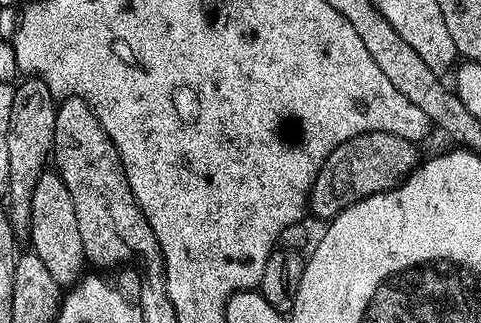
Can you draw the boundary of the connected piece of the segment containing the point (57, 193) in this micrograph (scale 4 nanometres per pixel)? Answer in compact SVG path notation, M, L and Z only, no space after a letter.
M46 174L38 178L38 186L30 202L30 222L31 251L42 260L55 282L61 286L75 285L85 275L86 261L82 250L82 234L78 234L74 202L70 199L70 190L66 190L59 175Z

